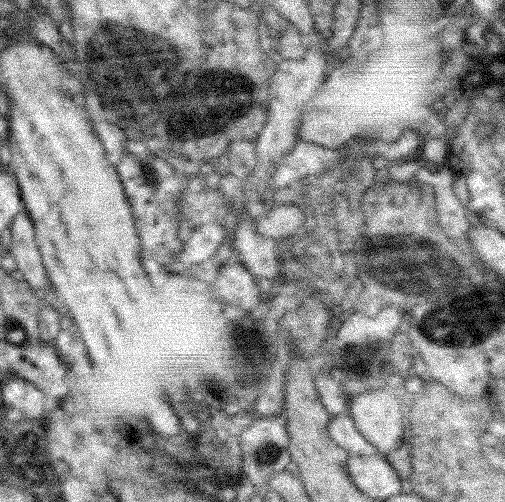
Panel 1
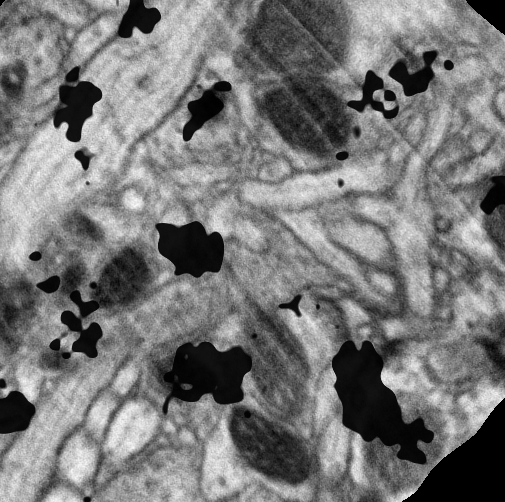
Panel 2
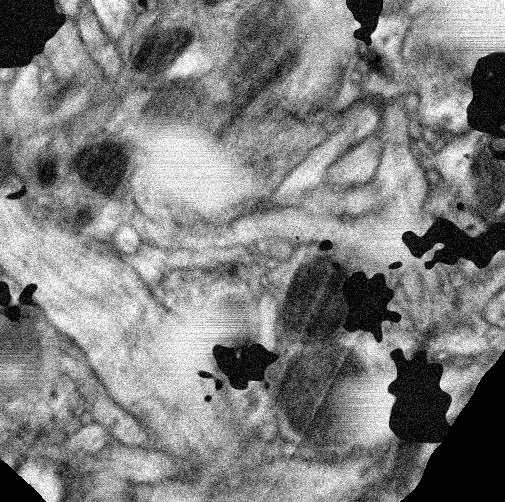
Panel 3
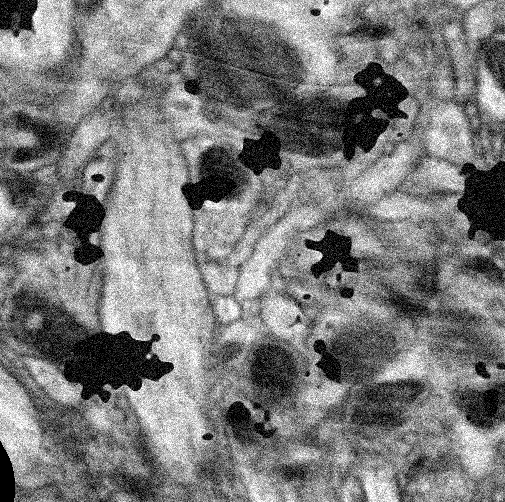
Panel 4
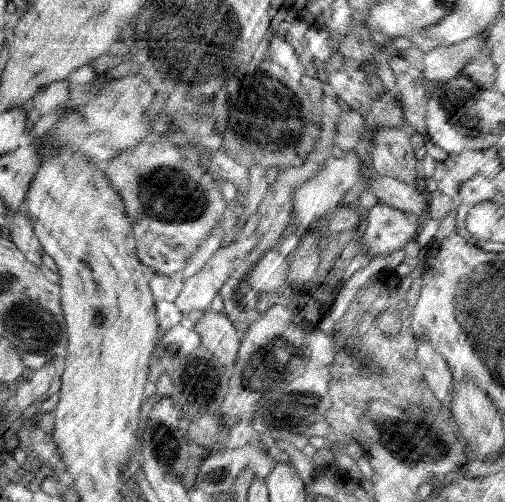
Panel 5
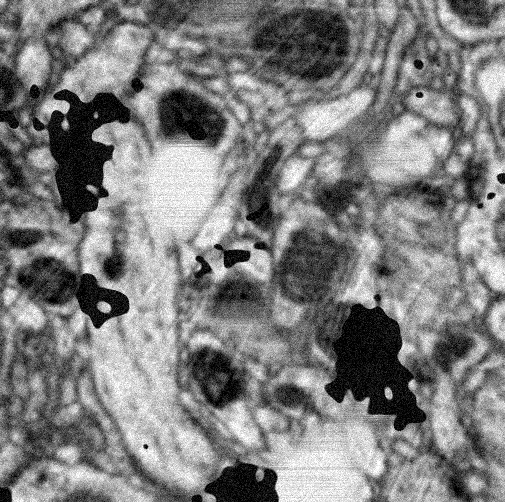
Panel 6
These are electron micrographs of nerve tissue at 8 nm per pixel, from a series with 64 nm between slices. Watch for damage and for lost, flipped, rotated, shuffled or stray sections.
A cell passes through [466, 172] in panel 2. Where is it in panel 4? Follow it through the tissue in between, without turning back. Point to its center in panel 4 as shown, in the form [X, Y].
[481, 21]

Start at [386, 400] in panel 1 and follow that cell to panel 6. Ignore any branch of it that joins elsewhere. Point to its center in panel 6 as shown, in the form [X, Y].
[365, 452]

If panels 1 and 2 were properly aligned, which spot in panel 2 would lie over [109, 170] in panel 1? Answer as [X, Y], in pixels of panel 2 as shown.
[194, 72]

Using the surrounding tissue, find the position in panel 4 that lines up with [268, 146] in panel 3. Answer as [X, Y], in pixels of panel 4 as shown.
[393, 256]

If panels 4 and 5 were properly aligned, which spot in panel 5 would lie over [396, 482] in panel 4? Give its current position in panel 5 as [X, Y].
[300, 480]

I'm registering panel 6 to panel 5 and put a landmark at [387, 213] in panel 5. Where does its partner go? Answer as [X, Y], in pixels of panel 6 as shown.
[413, 125]

